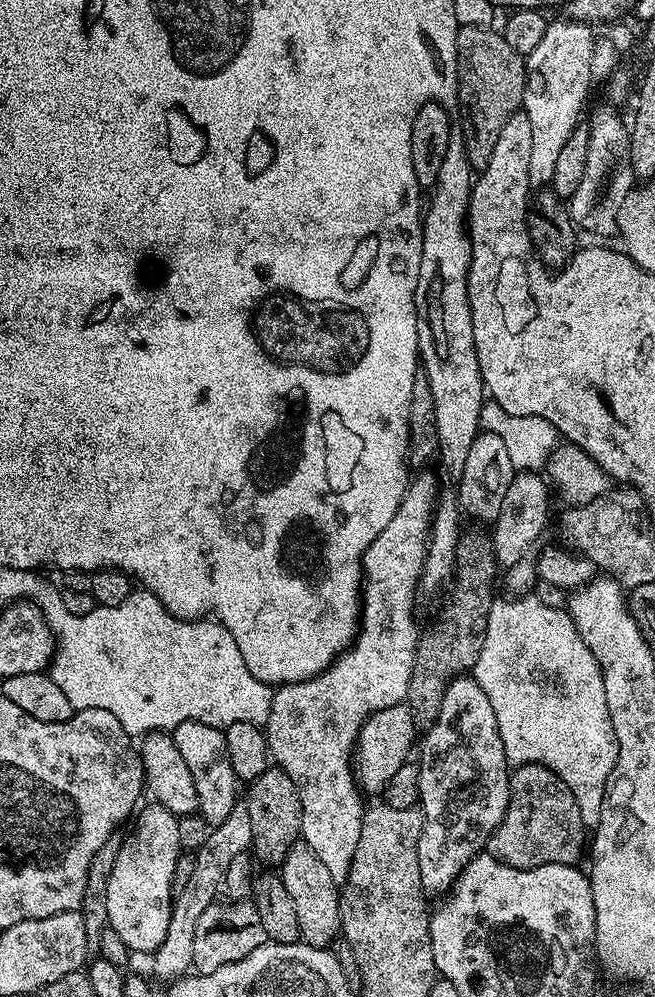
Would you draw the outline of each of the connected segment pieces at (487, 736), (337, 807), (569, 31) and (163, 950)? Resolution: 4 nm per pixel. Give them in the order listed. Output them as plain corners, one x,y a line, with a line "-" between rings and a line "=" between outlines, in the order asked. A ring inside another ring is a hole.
471,674
457,676
456,679
448,683
448,688
442,698
442,706
434,726
423,733
424,741
419,741
418,752
420,748
420,764
418,763
418,807
424,813
424,825
422,826
421,837
418,838
418,862
421,864
421,882
425,889
432,887
451,889
456,883
458,875
458,864
448,860
451,856
456,856
459,852
468,852
467,854
476,854
487,845
489,838
492,837
492,831
499,826
502,818
506,814
508,805
508,781
510,779
510,765
504,753
502,738
498,734
498,722
494,718
494,710
490,706
490,698
486,698
486,690
478,686
478,682
=
428,470
417,471
420,473
417,476
415,473
411,477
408,489
404,492
404,497
398,506
398,510
394,510
394,518
390,518
386,530
382,530
382,534
378,534
374,538
374,542
370,542
370,546
364,551
364,559
362,561
362,607
358,617
358,631
351,645
345,648
323,671
316,675
312,675
305,680
294,681
292,684
279,685
273,691
270,714
266,721
266,735
271,759
279,767
283,768
286,774
290,774
290,778
296,782
296,789
302,802
302,826
300,827
302,838
310,846
310,850
314,850
314,854
318,854
318,858
322,858
322,863
326,866
326,870
330,870
330,874
337,882
343,881
350,870
351,859
354,858
354,850
358,843
358,836
361,833
362,820
366,809
364,804
360,805
362,793
352,770
352,754
356,746
356,738
360,733
360,727
364,724
367,717
377,712
380,708
389,708
394,704
403,704
408,699
408,683
414,670
414,658
416,657
416,646
418,643
418,628
416,632
416,620
412,617
412,611
416,608
416,592
418,593
418,589
421,587
420,575
423,572
424,560
427,557
432,513
435,510
438,495
437,473
435,471
432,471
433,473
424,471
=
567,18
553,19
546,26
542,42
526,57
528,77
524,87
522,111
530,122
530,166
528,183
532,186
551,185
554,178
554,165
566,138
581,127
580,115
592,88
592,62
597,37
592,36
593,25
583,24
-
540,184
540,185
536,185
=
237,802
234,810
226,814
226,822
215,825
209,831
206,842
202,847
195,849
196,863
192,871
190,882
186,890
172,902
170,914
170,926
166,926
166,936
162,938
162,944
151,953
152,972
161,976
164,980
175,981
183,977
192,968
194,958
194,930
198,926
198,918
209,906
217,903
220,883
234,858
238,854
248,852
252,846
252,831
250,830
250,810
247,803
-
175,976
177,976
175,978

